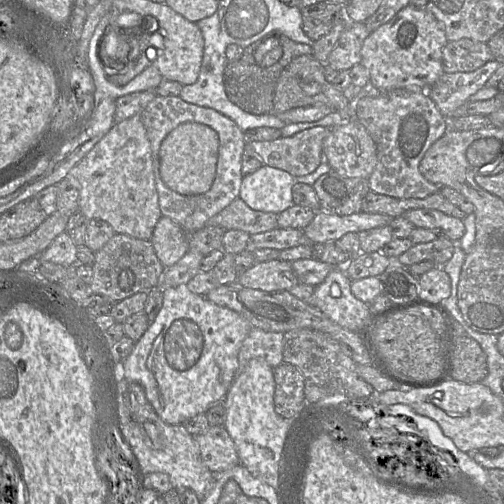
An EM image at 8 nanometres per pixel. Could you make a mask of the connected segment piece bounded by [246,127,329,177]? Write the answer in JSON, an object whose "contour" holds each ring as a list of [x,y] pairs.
{"contour":[[[313,127],[273,141],[246,141],[264,165],[284,170],[294,177],[314,172],[323,161],[326,127]]]}

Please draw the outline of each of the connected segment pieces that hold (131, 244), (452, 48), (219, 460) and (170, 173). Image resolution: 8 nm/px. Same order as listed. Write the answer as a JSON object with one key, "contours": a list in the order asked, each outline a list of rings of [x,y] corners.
{"contours":[[[[115,233],[101,249],[95,252],[92,268],[93,276],[89,285],[91,292],[114,302],[140,291],[150,291],[159,284],[159,278],[165,271],[150,240],[141,240],[121,233]]],[[[471,39],[448,41],[442,52],[443,73],[473,72],[492,61],[493,55],[487,42]]],[[[210,426],[194,436],[201,458],[213,473],[221,473],[240,464],[236,445],[224,426]]],[[[182,123],[163,140],[160,151],[160,174],[171,190],[182,195],[206,193],[213,185],[218,159],[219,136],[211,127],[196,123]]]]}

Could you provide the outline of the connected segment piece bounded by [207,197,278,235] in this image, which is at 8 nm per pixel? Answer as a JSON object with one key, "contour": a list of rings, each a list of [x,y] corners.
{"contour":[[[240,197],[233,200],[221,212],[211,217],[207,225],[227,230],[242,230],[252,234],[277,228],[278,214],[251,209]]]}

